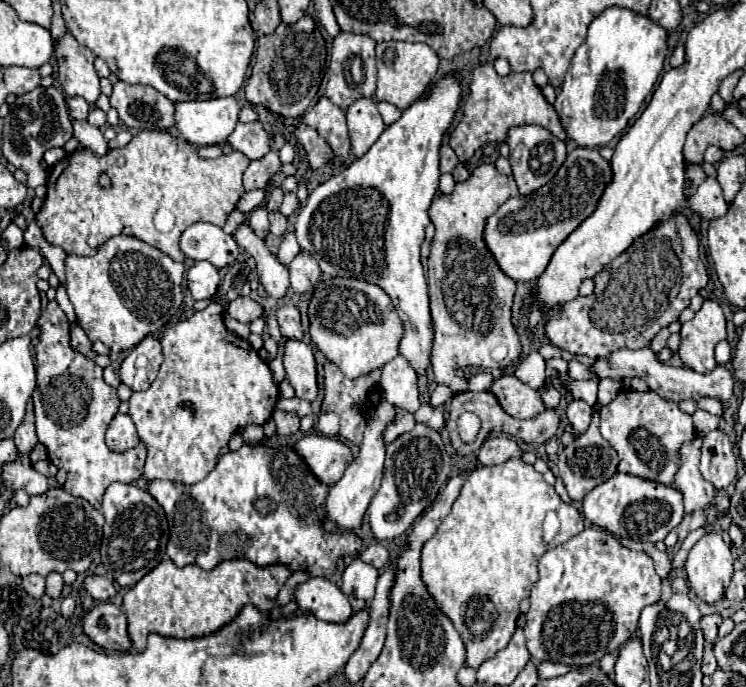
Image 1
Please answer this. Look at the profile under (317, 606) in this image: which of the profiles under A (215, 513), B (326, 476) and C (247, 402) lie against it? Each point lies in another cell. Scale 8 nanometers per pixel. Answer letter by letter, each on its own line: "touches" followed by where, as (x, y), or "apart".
A: touches (320, 576)
B: apart
C: apart

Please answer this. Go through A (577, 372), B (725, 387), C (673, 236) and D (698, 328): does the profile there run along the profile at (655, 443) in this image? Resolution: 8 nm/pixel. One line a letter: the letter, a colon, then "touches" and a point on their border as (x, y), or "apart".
A: apart
B: touches (663, 397)
C: apart
D: apart

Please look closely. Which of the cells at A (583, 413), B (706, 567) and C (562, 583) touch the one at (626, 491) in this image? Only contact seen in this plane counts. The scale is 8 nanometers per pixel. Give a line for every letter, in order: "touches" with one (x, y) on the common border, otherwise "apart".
A: apart
B: apart
C: touches (604, 529)

